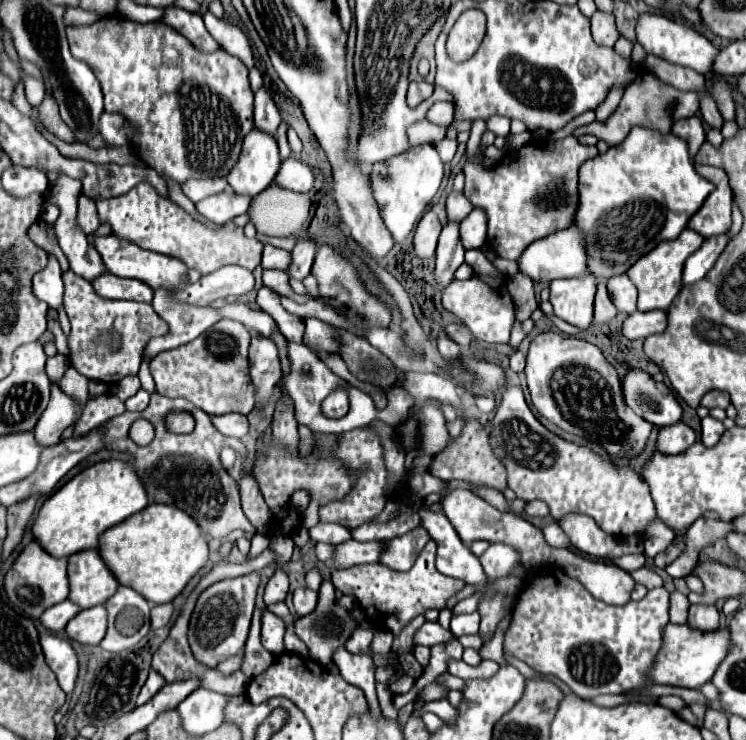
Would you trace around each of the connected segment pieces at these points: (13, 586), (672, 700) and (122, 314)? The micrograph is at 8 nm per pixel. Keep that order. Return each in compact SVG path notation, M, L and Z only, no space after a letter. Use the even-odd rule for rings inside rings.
M30 542L14 560L12 568L4 574L4 592L10 606L28 618L38 618L44 610L68 598L68 578L66 578L66 558L54 558L42 550L38 542Z
M662 696L662 698L658 698L658 702L660 702L662 706L668 706L668 708L674 710L674 712L680 712L680 710L686 706L686 702L684 702L680 696Z
M72 270L62 272L62 280L64 280L64 306L72 326L68 334L70 364L86 378L104 384L116 384L124 376L138 374L142 362L142 350L148 338L168 334L168 324L156 314L151 304L100 298L92 290L92 284L76 276ZM108 332L116 332L120 336L120 346L116 350L101 340L101 336Z

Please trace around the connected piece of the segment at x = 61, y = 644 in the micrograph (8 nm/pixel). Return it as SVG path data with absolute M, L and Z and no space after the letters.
M42 634L40 644L42 644L44 656L46 656L46 664L56 674L60 688L70 696L74 690L74 684L76 684L76 676L78 676L76 652L72 650L68 640L64 640L56 634Z

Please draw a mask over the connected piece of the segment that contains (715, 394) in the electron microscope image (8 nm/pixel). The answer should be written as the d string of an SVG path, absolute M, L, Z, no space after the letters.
M712 390L712 392L704 394L704 398L702 398L702 406L706 406L706 408L728 408L728 404L730 404L730 396L720 390Z

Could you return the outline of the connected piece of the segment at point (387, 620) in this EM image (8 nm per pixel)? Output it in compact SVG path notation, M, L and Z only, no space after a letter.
M430 540L420 552L416 564L408 572L396 572L384 564L360 564L350 566L348 570L334 570L332 582L342 594L350 594L358 600L358 606L364 612L370 626L378 630L388 630L394 636L398 636L400 630L412 618L416 618L416 614L424 614L430 608L436 610L446 608L446 602L466 586L464 580L440 574L436 570L434 560L436 560L436 542Z

